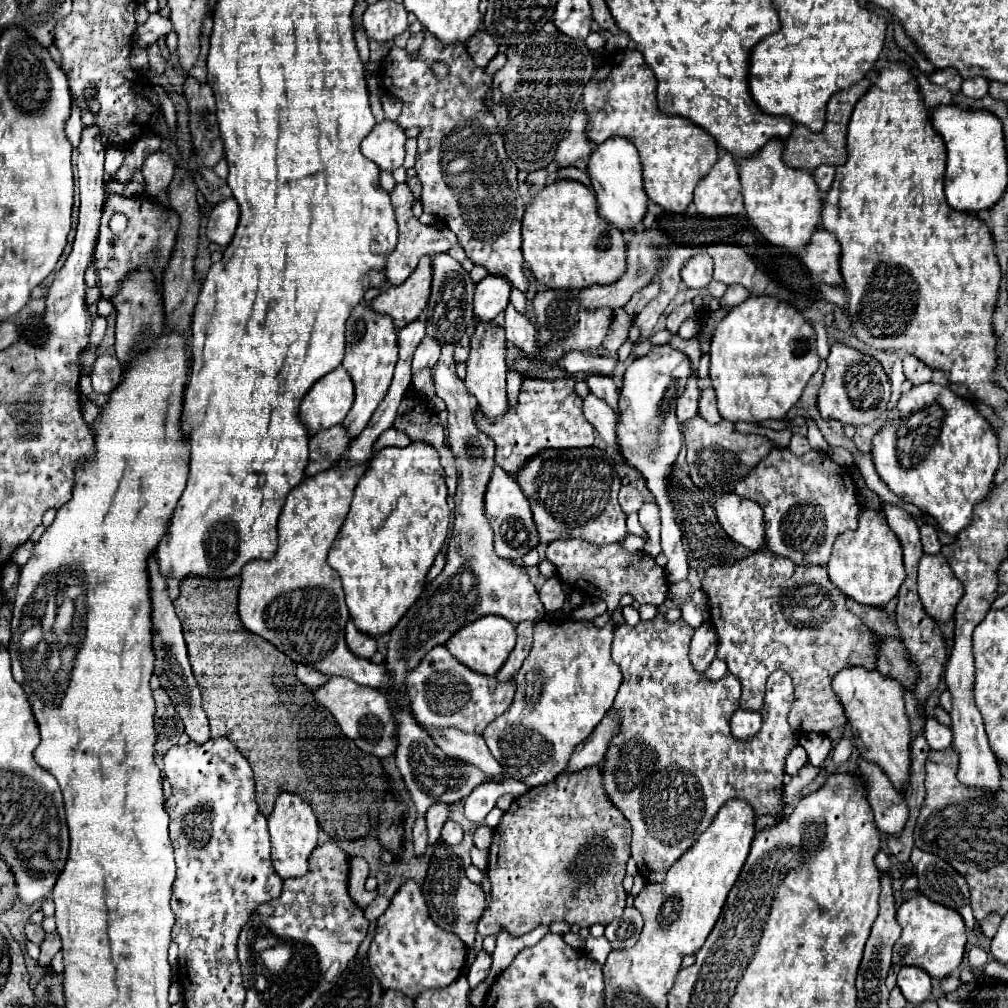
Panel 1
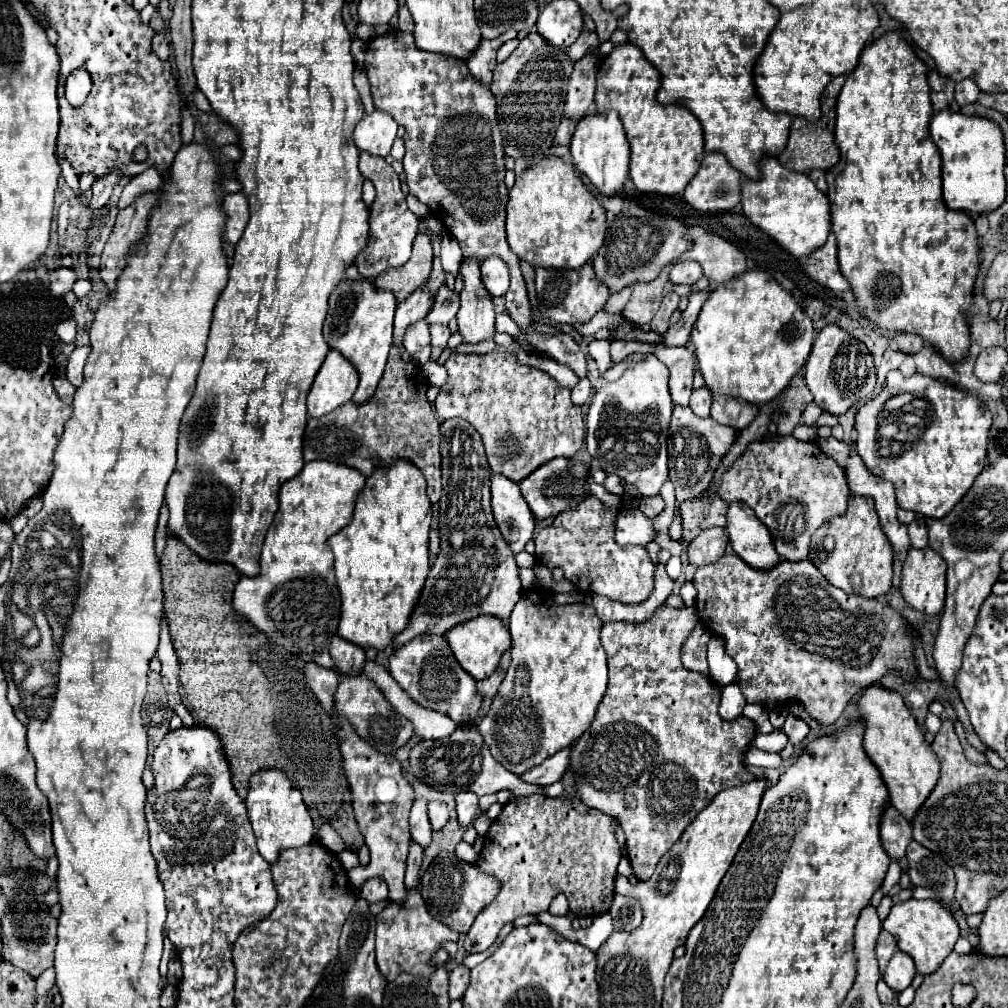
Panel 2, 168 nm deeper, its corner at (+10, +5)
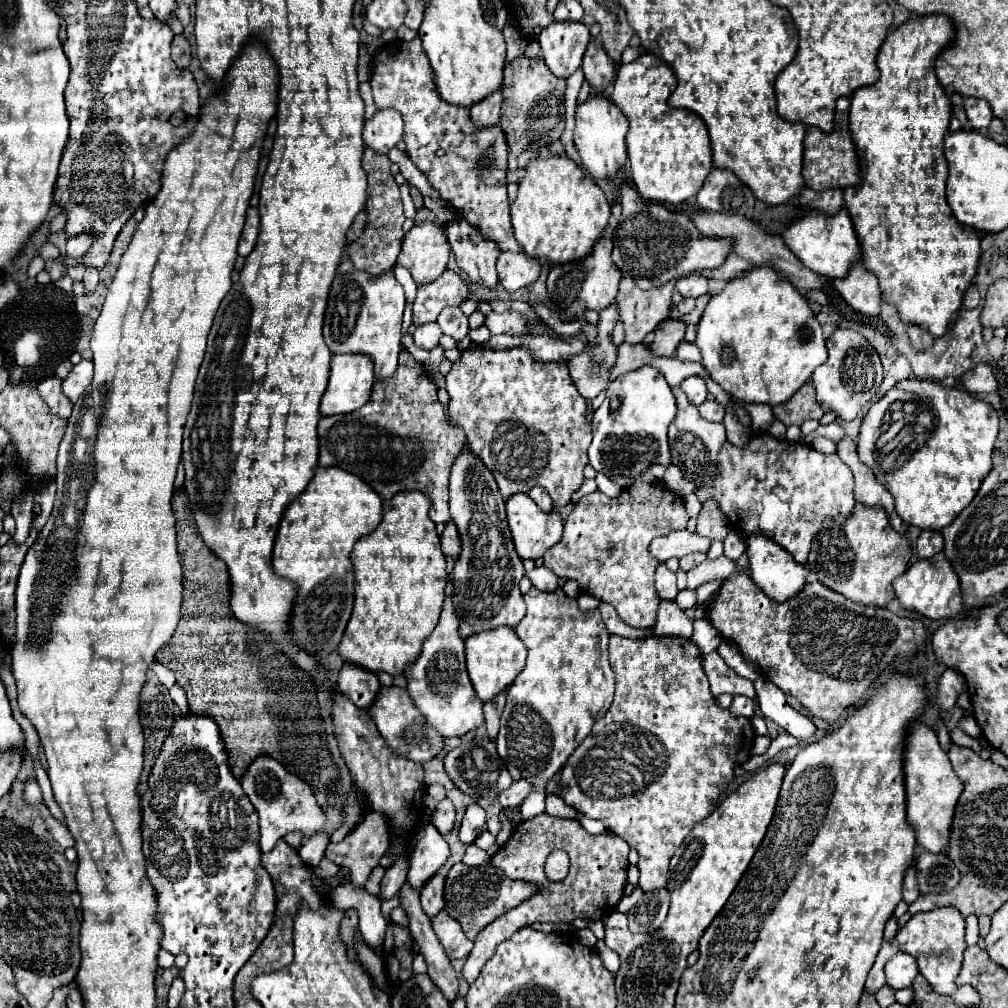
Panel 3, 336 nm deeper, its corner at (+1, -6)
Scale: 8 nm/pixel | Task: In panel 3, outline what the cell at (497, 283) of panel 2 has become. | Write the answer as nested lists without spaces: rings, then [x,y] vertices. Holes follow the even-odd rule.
[[[502,252],[498,258],[498,276],[508,292],[524,288],[538,280],[542,264],[526,252]]]

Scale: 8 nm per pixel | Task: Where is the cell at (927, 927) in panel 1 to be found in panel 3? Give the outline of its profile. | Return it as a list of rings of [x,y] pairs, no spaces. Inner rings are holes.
[[[934,908],[928,912],[914,914],[906,926],[898,930],[900,950],[914,956],[918,962],[918,972],[928,980],[928,984],[938,994],[952,994],[956,990],[956,976],[962,966],[964,942],[964,918],[956,908]]]

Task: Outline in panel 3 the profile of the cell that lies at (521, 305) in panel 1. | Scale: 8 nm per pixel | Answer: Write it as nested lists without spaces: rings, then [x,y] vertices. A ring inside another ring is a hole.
[[[688,376],[688,378],[680,384],[680,388],[686,392],[688,400],[690,400],[694,406],[700,406],[700,404],[706,400],[706,396],[708,396],[708,388],[706,388],[706,384],[704,384],[704,380],[702,380],[700,376]]]

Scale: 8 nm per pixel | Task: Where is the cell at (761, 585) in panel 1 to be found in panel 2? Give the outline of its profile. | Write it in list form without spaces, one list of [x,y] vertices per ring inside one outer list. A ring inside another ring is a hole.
[[[723,555],[717,563],[697,569],[693,585],[697,587],[697,603],[695,605],[697,605],[697,611],[699,611],[701,619],[705,621],[705,625],[713,633],[723,637],[727,655],[737,663],[739,687],[741,687],[747,703],[757,703],[757,705],[763,705],[765,709],[771,711],[771,709],[783,707],[787,701],[797,701],[821,725],[833,725],[839,719],[839,715],[843,713],[845,705],[853,699],[853,695],[859,693],[863,687],[869,687],[871,683],[879,681],[889,669],[893,669],[893,665],[897,665],[897,671],[905,673],[905,677],[911,677],[917,671],[915,661],[913,661],[913,647],[911,647],[909,635],[905,631],[907,621],[893,607],[889,607],[887,603],[883,603],[879,599],[865,599],[865,597],[859,597],[859,595],[849,595],[849,593],[829,585],[829,581],[825,581],[825,577],[821,577],[819,569],[811,561],[779,561],[771,569],[755,569],[755,567],[747,565],[739,555]]]

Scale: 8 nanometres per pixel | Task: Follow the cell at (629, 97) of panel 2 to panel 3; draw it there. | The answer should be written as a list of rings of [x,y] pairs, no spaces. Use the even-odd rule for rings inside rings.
[[[644,52],[634,62],[622,64],[618,68],[610,98],[630,122],[630,128],[626,134],[626,146],[628,146],[632,182],[638,194],[644,200],[652,200],[652,202],[680,204],[702,188],[708,172],[712,170],[712,146],[710,146],[706,124],[700,120],[698,114],[694,114],[692,110],[678,110],[668,106],[668,96],[674,92],[674,88],[676,88],[674,70],[666,62],[662,62],[658,56]]]

